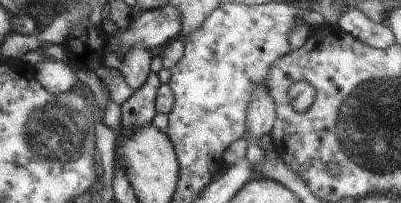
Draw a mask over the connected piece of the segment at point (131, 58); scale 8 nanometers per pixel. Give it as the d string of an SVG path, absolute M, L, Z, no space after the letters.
M133 45L122 59L121 69L118 71L122 74L123 79L133 91L139 89L145 83L151 69L151 51L145 49L143 45Z

